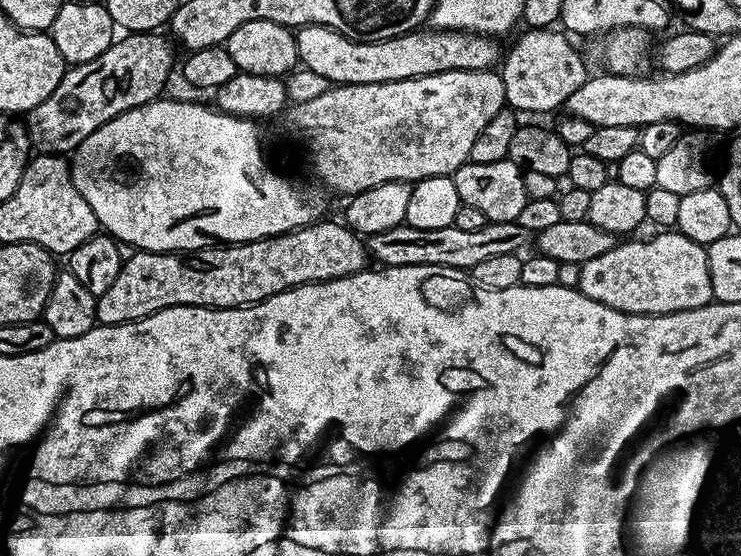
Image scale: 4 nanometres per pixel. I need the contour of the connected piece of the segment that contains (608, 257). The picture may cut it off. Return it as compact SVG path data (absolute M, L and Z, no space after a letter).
M660 230L655 234L657 236L652 236L649 240L625 239L616 243L614 250L606 250L606 254L599 258L590 258L590 262L581 264L580 292L586 294L586 298L594 298L594 302L602 302L602 306L639 316L661 316L682 310L698 310L713 303L707 247L686 238L678 230Z

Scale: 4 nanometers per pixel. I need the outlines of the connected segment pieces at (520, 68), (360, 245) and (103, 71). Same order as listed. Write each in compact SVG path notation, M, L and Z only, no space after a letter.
M528 28L502 56L500 77L504 83L504 103L517 113L552 112L563 109L566 98L582 86L590 75L580 52L563 31L552 28Z
M321 218L304 228L283 232L281 236L251 240L245 244L209 246L191 254L133 251L133 256L129 255L118 270L118 278L114 278L110 290L96 297L97 321L100 324L125 324L174 306L242 308L245 304L257 304L274 294L282 294L287 288L314 284L318 280L337 280L365 271L370 264L370 253L365 241L343 223L335 224L328 219Z
M159 31L155 32L134 32L131 34L121 35L119 38L113 39L112 45L108 47L102 54L98 54L98 58L94 58L90 62L82 62L81 64L71 65L65 71L62 82L58 82L58 86L54 86L54 94L50 94L50 98L46 98L38 106L34 106L26 113L26 127L28 130L28 138L31 147L35 149L37 153L40 154L72 154L79 144L86 142L86 138L90 138L90 134L94 134L94 130L98 130L106 122L110 122L116 116L122 115L126 110L134 110L138 106L142 106L146 102L157 99L161 95L160 92L164 88L164 83L168 80L168 75L174 72L174 64L172 68L172 48L174 49L174 44L167 35L161 34Z

